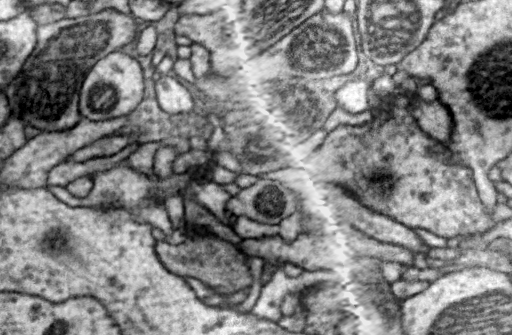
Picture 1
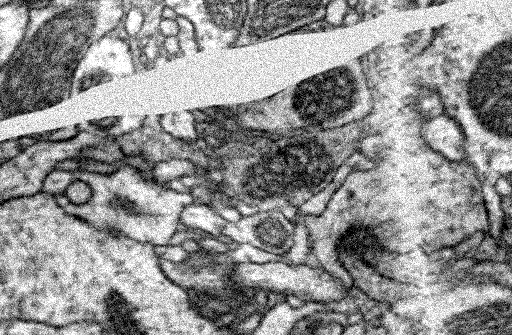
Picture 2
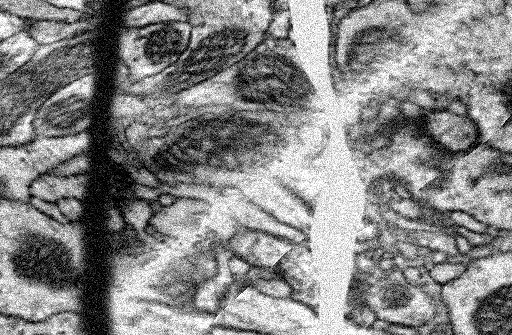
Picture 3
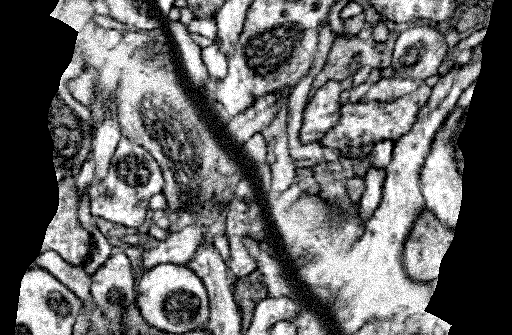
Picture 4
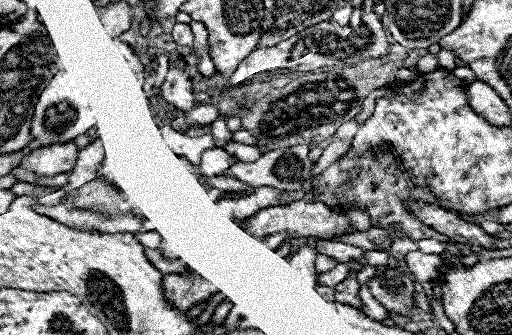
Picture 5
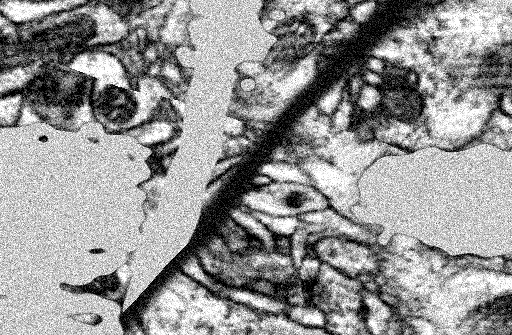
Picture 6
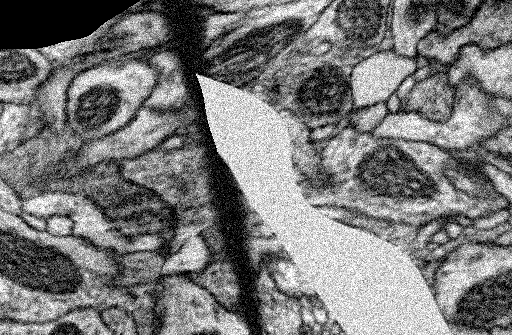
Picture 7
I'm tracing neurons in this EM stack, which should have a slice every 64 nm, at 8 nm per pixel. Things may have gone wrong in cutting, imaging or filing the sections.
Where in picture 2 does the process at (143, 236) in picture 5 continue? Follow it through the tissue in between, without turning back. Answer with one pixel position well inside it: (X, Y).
(175, 254)

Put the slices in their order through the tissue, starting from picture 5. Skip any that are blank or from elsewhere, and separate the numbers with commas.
5, 2, 1, 3, 6, 4, 7

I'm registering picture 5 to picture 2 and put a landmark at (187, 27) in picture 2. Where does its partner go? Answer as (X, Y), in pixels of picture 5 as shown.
(204, 35)

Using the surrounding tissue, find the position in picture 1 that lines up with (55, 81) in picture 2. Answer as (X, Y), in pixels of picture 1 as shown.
(61, 91)

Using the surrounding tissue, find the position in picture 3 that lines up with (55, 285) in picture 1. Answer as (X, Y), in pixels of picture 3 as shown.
(35, 302)

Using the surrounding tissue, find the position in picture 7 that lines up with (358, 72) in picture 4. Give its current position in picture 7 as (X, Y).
(318, 308)

